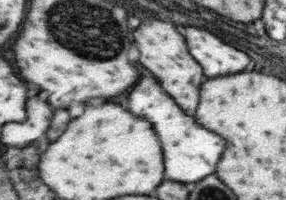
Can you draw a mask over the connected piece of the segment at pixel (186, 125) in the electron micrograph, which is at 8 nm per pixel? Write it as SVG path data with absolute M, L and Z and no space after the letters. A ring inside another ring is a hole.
M151 76L141 78L137 86L127 94L127 110L133 110L133 114L145 118L147 122L153 122L157 126L157 138L161 138L161 150L163 150L163 166L165 174L163 180L173 182L197 182L205 178L207 174L215 172L215 166L225 150L225 140L193 122L191 116L185 116L183 110L157 86L157 82Z

